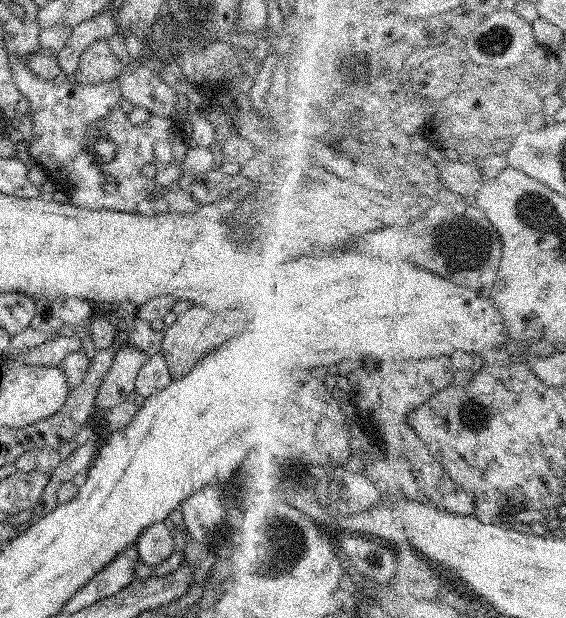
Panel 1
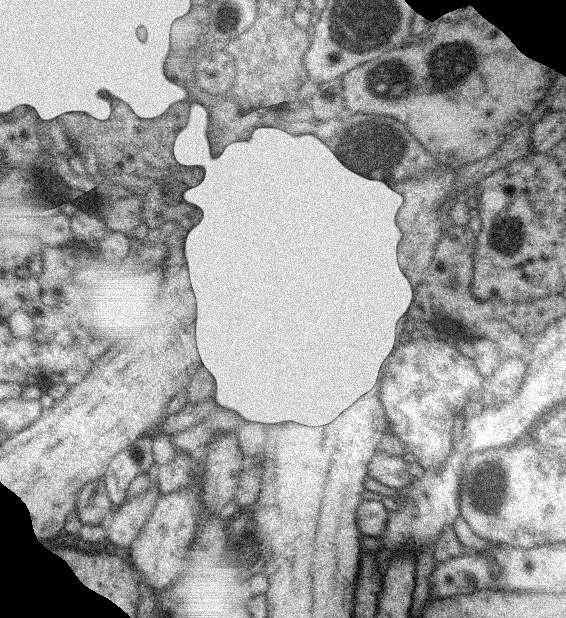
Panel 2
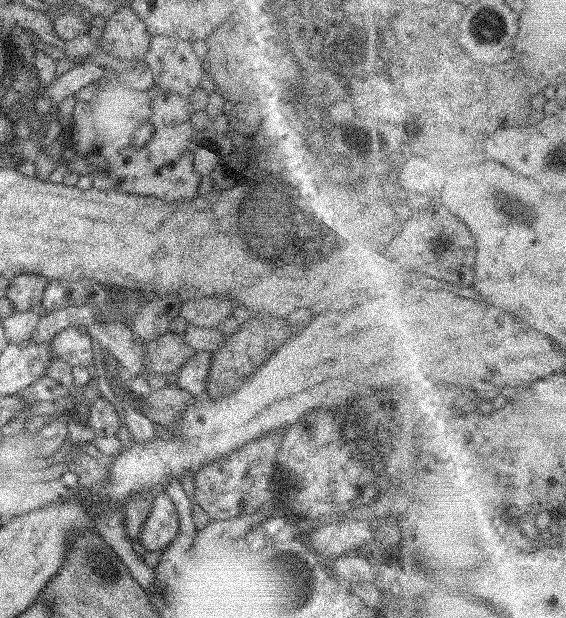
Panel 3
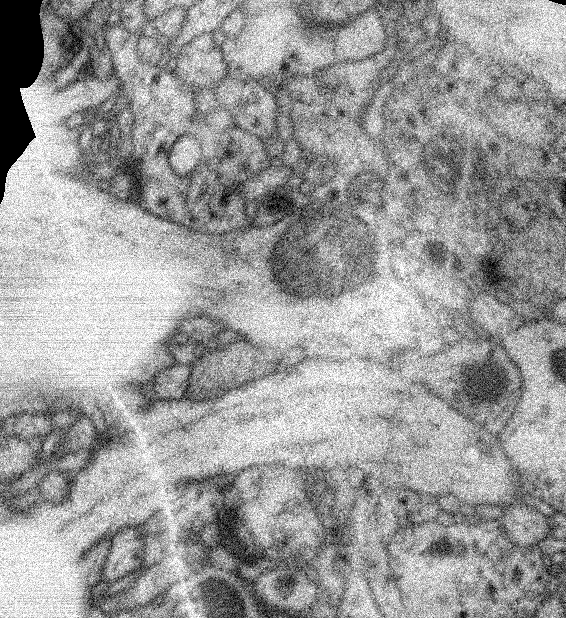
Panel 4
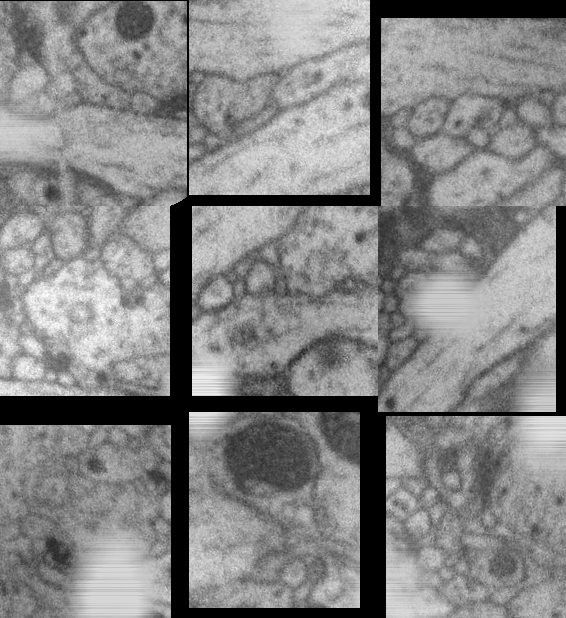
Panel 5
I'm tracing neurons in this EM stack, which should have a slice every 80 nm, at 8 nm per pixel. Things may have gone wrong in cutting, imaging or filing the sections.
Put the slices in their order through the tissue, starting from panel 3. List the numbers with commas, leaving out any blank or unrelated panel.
3, 4, 1, 2, 5

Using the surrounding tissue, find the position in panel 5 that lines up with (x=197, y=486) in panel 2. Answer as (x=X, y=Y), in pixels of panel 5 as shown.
(x=520, y=178)

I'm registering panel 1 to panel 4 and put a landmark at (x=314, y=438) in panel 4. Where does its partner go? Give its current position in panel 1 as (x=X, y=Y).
(x=315, y=335)

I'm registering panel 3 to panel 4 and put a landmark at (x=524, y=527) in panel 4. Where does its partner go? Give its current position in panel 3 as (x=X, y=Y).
(x=563, y=388)

